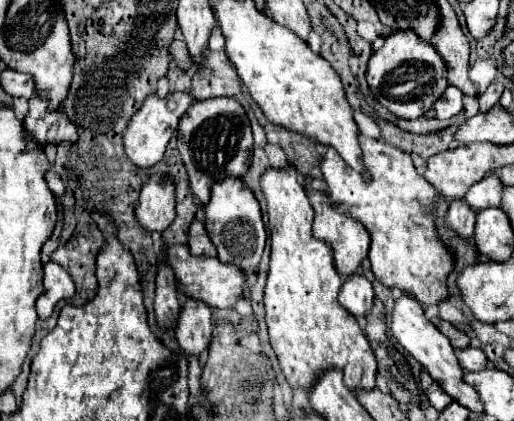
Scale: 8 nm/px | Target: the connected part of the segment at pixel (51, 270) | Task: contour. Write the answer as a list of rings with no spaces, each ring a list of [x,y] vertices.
[[[48,262],[44,266],[44,292],[36,302],[38,316],[48,318],[60,300],[74,298],[74,294],[76,294],[76,286],[70,274],[60,264]]]

